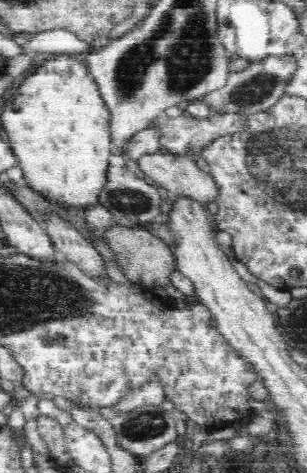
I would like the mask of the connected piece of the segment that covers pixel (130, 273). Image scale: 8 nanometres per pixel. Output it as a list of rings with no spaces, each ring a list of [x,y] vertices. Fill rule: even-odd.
[[[116,224],[104,232],[103,238],[116,256],[121,272],[132,284],[142,284],[146,288],[170,285],[170,272],[176,270],[177,267],[172,248],[149,233],[148,228]]]

